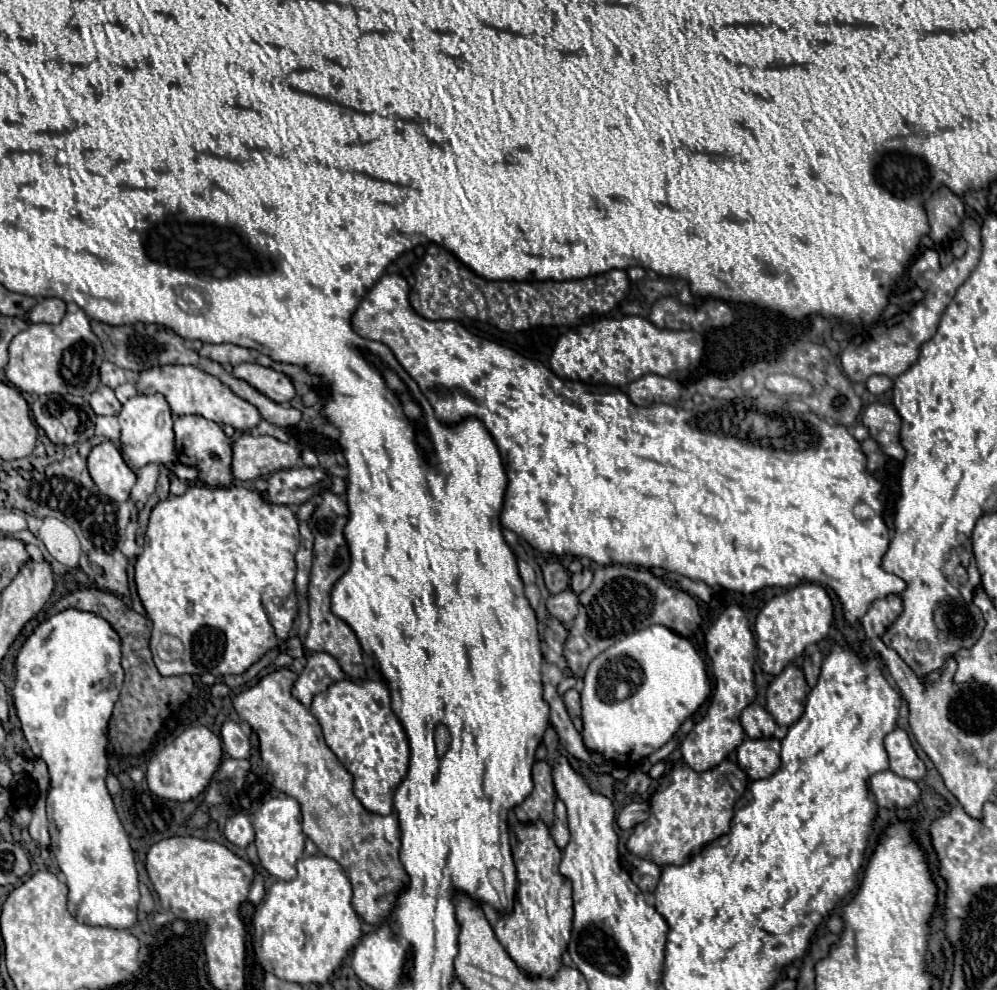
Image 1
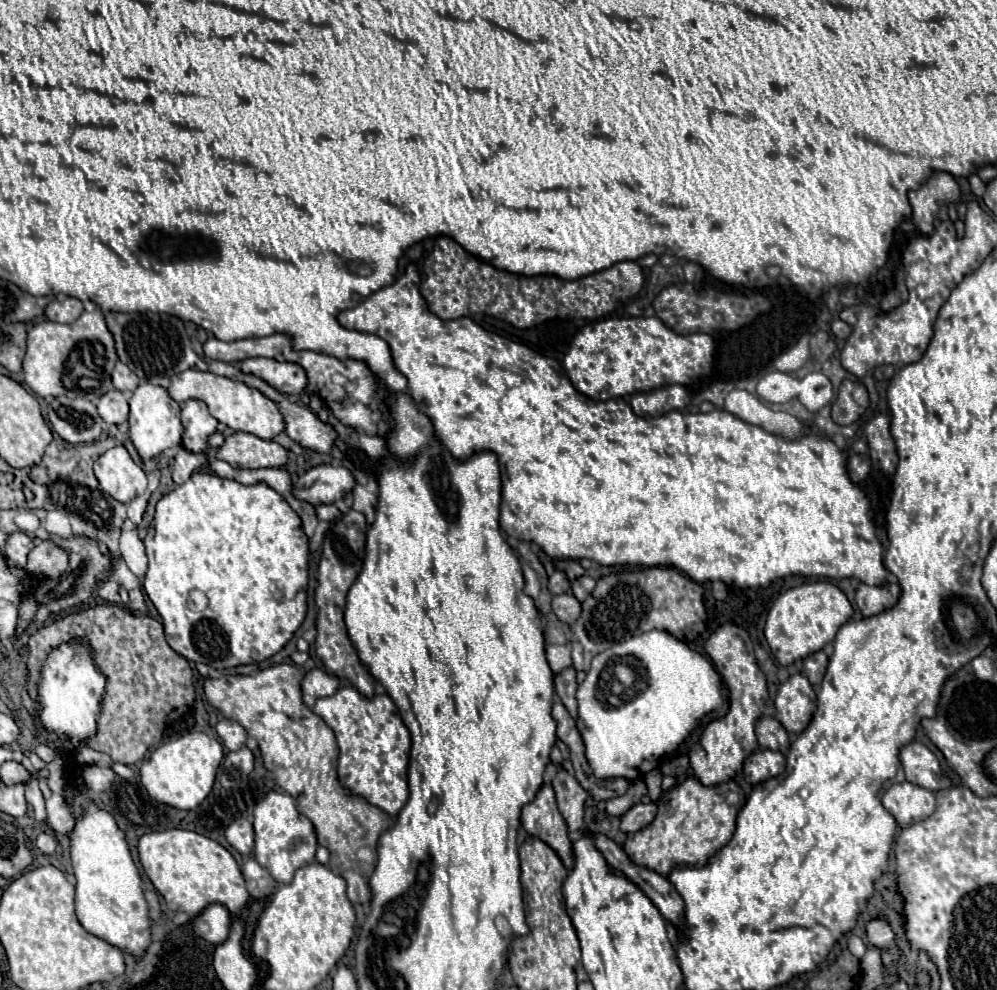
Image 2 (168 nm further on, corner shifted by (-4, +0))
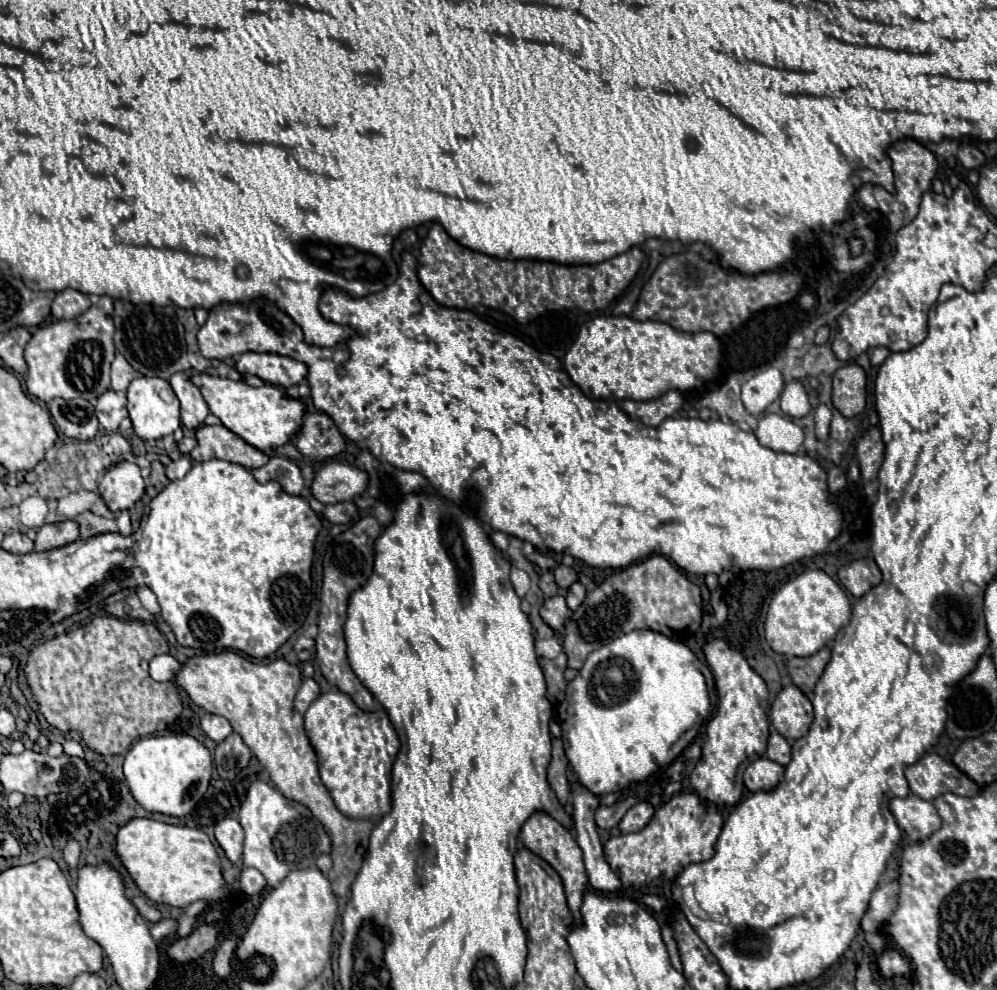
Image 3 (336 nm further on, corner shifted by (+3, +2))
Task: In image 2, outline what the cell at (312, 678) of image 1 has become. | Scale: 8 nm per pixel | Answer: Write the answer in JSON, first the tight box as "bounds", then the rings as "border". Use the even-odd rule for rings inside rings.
{"bounds":[300,668,338,708],"border":[[[312,668],[310,672],[306,672],[300,690],[302,690],[302,700],[308,708],[314,706],[314,702],[322,696],[330,696],[338,690],[338,676],[328,674],[324,668]]]}

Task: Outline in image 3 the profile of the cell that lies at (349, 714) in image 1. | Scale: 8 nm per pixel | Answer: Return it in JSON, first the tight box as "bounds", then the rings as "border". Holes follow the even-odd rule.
{"bounds":[305,690,399,818],"border":[[[335,690],[321,694],[309,706],[305,732],[335,806],[347,818],[383,818],[391,810],[391,766],[399,752],[399,736],[387,712],[363,712],[347,694]]]}

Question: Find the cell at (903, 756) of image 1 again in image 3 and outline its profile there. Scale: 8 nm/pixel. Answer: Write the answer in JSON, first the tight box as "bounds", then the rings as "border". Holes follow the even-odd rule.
{"bounds":[905,752,979,800],"border":[[[935,752],[925,754],[917,764],[909,766],[905,776],[911,792],[923,800],[935,800],[943,792],[957,796],[975,796],[979,792],[979,786],[969,776]]]}

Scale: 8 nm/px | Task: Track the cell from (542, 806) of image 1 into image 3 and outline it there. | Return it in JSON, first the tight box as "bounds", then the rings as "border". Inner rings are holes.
{"bounds":[521,812,587,920],"border":[[[535,812],[521,828],[521,840],[523,844],[537,854],[539,858],[543,858],[547,864],[551,864],[555,868],[555,872],[561,876],[563,886],[565,886],[565,894],[567,894],[567,904],[573,912],[573,918],[579,920],[579,908],[583,904],[583,894],[587,890],[587,872],[583,866],[583,858],[581,858],[581,848],[577,846],[575,838],[569,834],[569,830],[565,826],[561,826],[557,820],[553,820],[549,814],[545,812]]]}

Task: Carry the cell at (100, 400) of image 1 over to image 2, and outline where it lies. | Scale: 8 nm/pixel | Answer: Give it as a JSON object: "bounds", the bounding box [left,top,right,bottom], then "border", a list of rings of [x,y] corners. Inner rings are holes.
{"bounds":[98,390,128,424],"border":[[[108,390],[100,400],[98,400],[98,414],[112,424],[120,424],[128,418],[128,402],[124,392],[120,390]]]}

